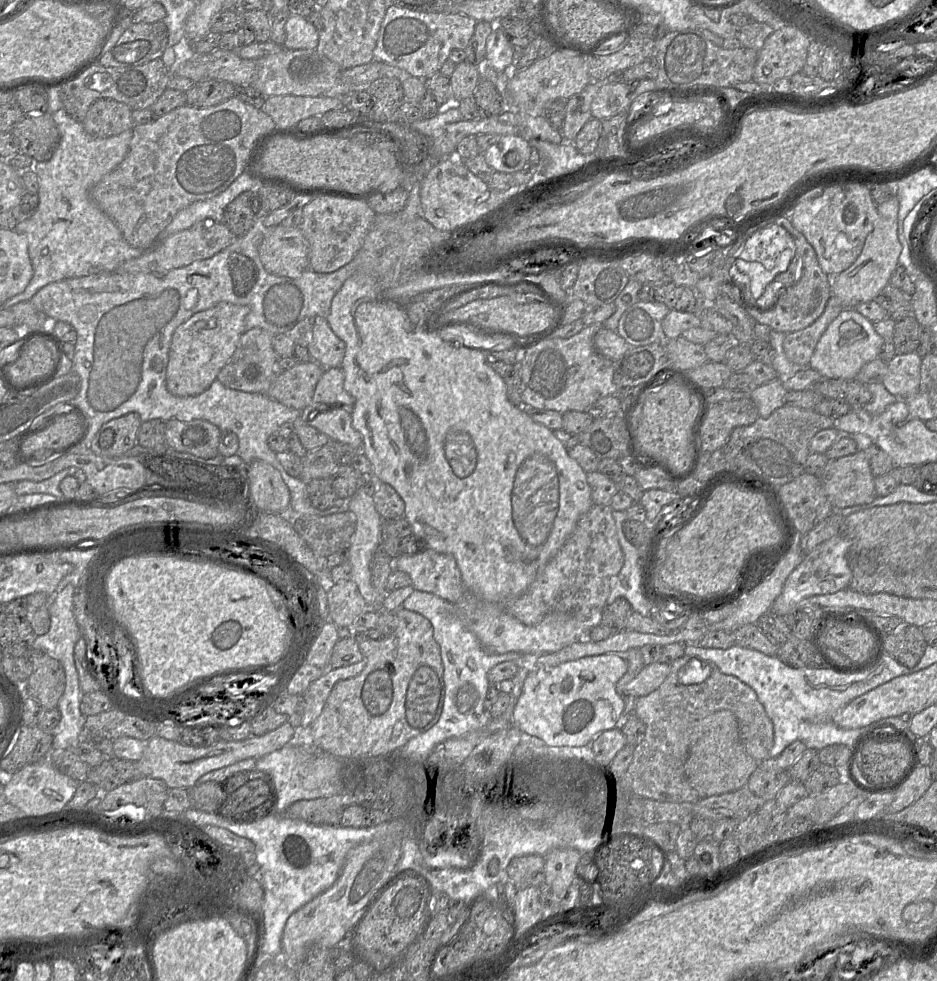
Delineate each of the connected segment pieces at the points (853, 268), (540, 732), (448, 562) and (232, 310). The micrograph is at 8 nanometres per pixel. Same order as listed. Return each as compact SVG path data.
M894 195L877 205L877 220L872 232L866 237L864 246L856 261L845 271L832 277L832 296L843 308L855 308L863 302L875 300L877 295L890 284L890 279L898 266L902 245L898 239L898 198Z
M615 654L586 656L553 667L536 667L524 677L522 691L513 709L512 724L521 733L535 736L548 746L587 745L599 733L615 728L624 710L624 702L616 691L616 684L626 671L626 660Z
M425 549L414 555L400 555L393 566L410 576L414 590L436 595L451 604L465 592L460 569L450 554Z
M221 302L194 314L176 329L166 372L166 385L171 394L179 397L197 396L211 386L235 353L245 332L248 313L246 306Z

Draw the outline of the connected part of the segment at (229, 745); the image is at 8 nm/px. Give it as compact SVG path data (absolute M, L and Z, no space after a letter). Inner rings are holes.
M285 722L277 729L264 735L250 735L240 741L225 741L219 739L216 743L207 747L188 746L180 741L167 740L154 735L145 745L143 755L136 762L136 767L141 776L151 777L164 781L169 789L192 788L198 779L208 772L229 766L248 758L258 759L269 753L277 751L287 745L295 736L296 729Z

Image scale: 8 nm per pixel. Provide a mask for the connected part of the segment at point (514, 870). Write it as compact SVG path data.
M540 855L515 857L507 866L507 875L517 890L538 887L545 881L545 857Z

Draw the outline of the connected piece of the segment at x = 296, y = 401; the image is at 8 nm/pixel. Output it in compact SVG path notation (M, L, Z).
M315 361L299 362L284 370L267 390L266 396L287 407L303 410L312 402L324 368Z

